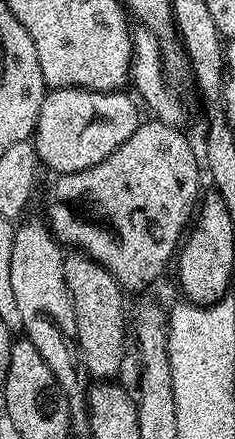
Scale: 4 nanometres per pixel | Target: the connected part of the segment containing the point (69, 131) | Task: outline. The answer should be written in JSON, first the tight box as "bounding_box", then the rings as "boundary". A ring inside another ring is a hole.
{"bounding_box":[34,88,142,174],"boundary":[[[49,88],[38,111],[34,134],[36,154],[41,164],[53,169],[53,174],[77,173],[94,163],[102,163],[140,126],[142,114],[136,110],[137,102],[127,97],[127,92],[103,93],[93,89]],[[136,104],[136,105],[135,105]]]}

